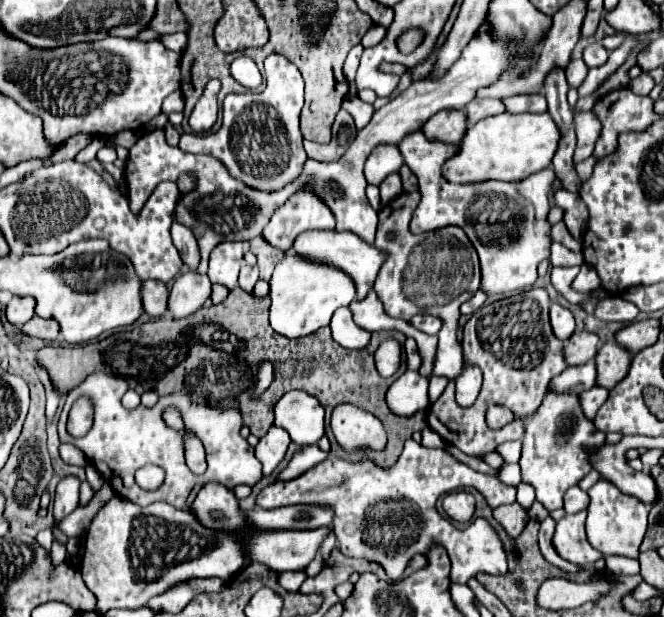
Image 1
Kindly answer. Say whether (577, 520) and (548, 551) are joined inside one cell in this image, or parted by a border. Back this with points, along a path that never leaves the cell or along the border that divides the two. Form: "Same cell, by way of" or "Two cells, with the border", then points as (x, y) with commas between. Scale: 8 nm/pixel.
Two cells, with the border (557, 522), (556, 532), (554, 532), (554, 538), (552, 538), (552, 544), (556, 548), (556, 552), (564, 560), (580, 565), (582, 568)

